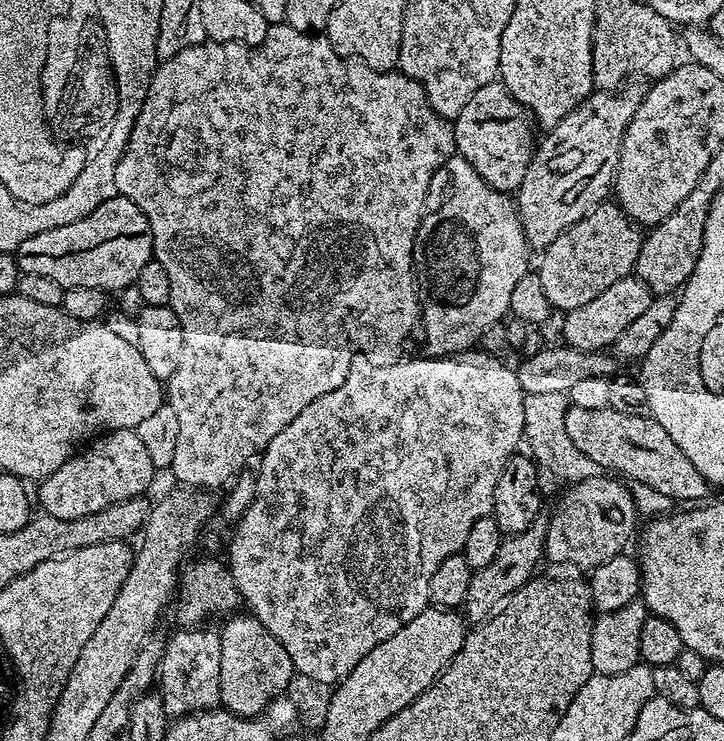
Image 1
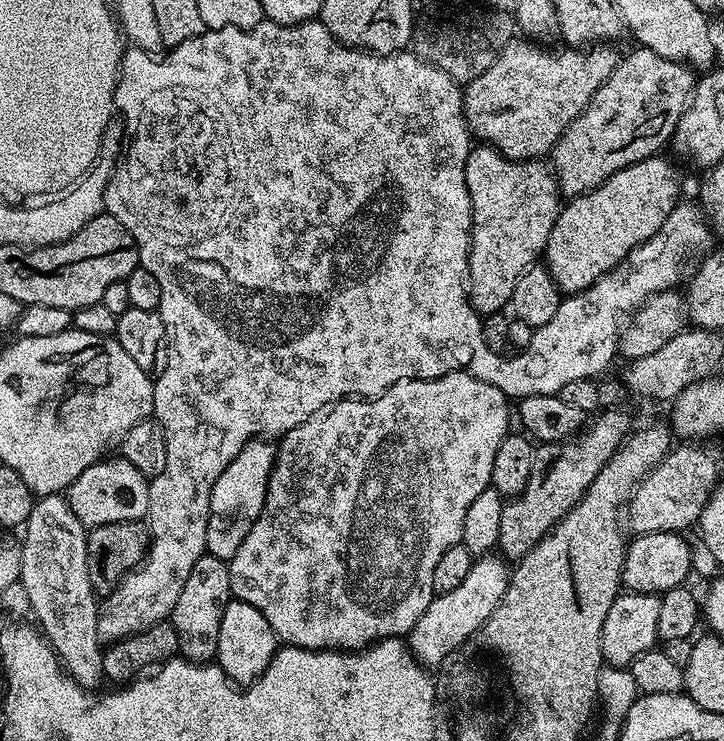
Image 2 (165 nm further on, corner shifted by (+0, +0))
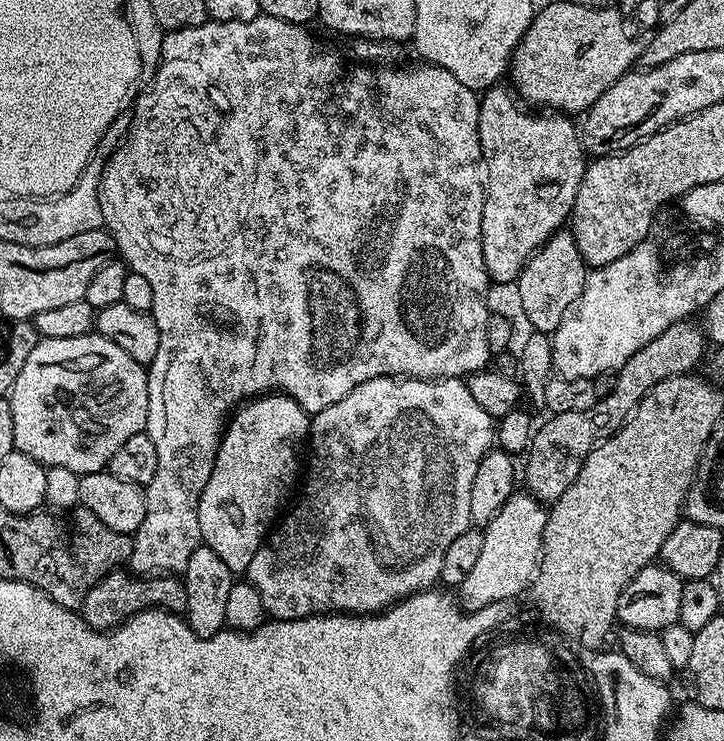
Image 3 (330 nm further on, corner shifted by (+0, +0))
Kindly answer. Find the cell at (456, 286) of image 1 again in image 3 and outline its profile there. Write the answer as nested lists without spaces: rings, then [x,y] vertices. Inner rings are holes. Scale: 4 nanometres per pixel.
[[[511,87],[505,88],[503,92],[489,90],[480,96],[480,154],[486,169],[482,206],[482,258],[488,267],[488,279],[493,285],[511,285],[513,281],[519,280],[520,271],[535,254],[537,247],[561,231],[560,220],[569,219],[576,187],[582,182],[586,167],[586,153],[584,145],[580,143],[580,133],[575,123],[568,124],[567,115],[529,111]]]

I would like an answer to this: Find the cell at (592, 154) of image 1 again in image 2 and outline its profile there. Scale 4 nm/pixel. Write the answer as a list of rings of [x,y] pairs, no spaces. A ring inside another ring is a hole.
[[[633,47],[629,56],[625,55],[616,69],[602,82],[602,86],[590,98],[586,110],[570,122],[570,126],[558,138],[558,142],[550,153],[550,167],[556,173],[556,186],[564,198],[580,196],[598,187],[610,174],[618,174],[626,166],[634,162],[642,162],[648,156],[657,155],[663,144],[667,145],[676,131],[682,114],[688,109],[688,101],[696,88],[697,73],[687,64],[678,60],[662,58],[662,54],[654,54],[649,48]]]

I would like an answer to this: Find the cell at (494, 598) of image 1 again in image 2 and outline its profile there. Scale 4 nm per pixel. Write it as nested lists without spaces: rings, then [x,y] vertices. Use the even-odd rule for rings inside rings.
[[[604,410],[596,418],[597,420],[593,424],[591,421],[587,427],[577,432],[575,436],[566,440],[556,440],[553,444],[541,443],[536,448],[534,462],[530,466],[530,482],[526,482],[526,490],[522,490],[520,496],[511,497],[502,510],[502,526],[498,529],[499,555],[509,561],[519,562],[530,550],[534,550],[536,543],[562,517],[570,514],[570,510],[574,510],[574,506],[578,506],[580,499],[590,490],[594,478],[598,478],[602,466],[606,466],[606,462],[620,449],[621,444],[628,439],[634,428],[634,423],[632,424],[631,418],[624,413],[624,410]]]

